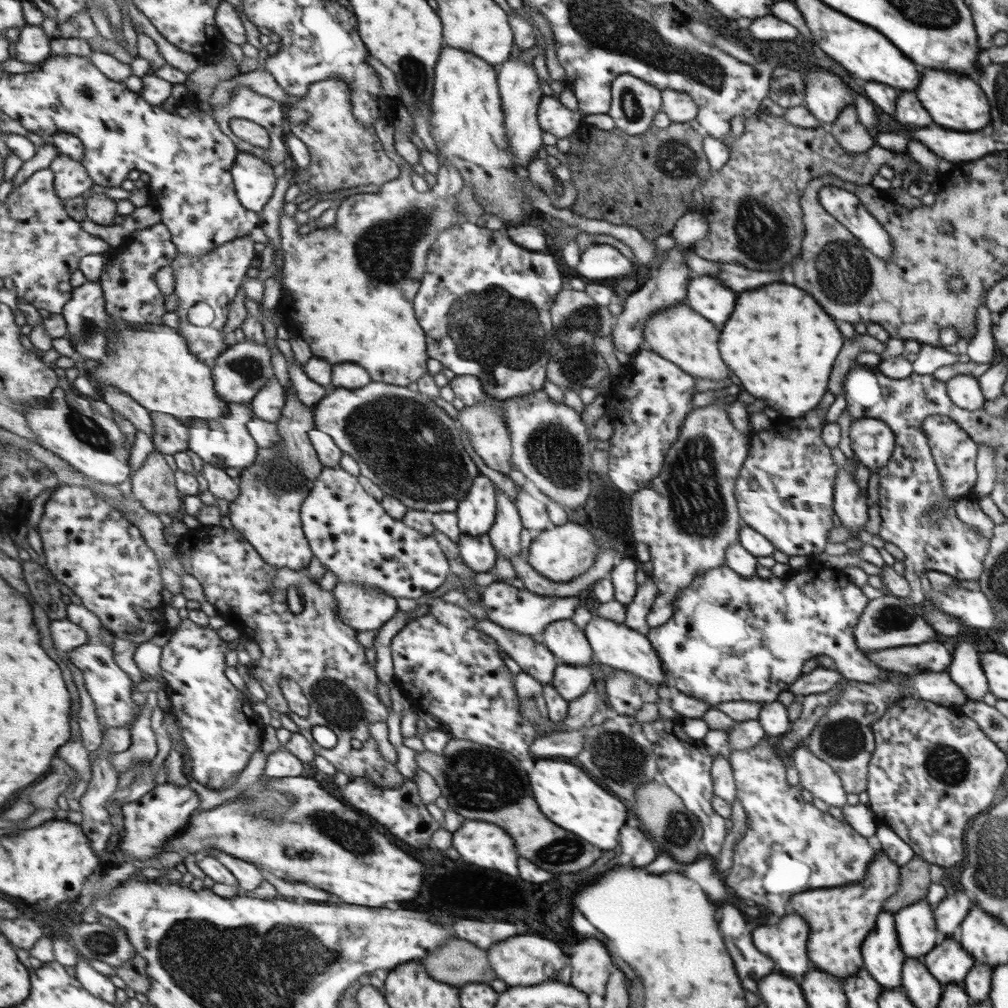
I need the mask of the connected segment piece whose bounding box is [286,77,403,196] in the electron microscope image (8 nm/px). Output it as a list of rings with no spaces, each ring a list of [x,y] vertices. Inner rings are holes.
[[[333,77],[313,83],[304,100],[290,104],[288,130],[308,148],[311,161],[307,168],[310,194],[325,194],[376,184],[381,187],[400,177],[403,167],[385,154],[373,125],[366,127],[355,117],[352,90],[342,78]]]

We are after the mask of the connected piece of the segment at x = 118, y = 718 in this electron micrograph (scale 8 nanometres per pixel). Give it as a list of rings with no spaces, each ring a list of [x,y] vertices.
[[[71,603],[67,606],[67,618],[83,627],[90,636],[88,638],[90,642],[76,648],[73,652],[69,652],[68,656],[83,674],[85,687],[95,704],[99,725],[108,729],[127,726],[129,723],[134,724],[137,718],[133,718],[133,715],[137,714],[141,708],[131,698],[135,690],[135,688],[133,689],[132,677],[116,663],[113,647],[107,646],[100,640],[99,634],[101,634],[101,628],[104,628],[102,620],[85,605]]]

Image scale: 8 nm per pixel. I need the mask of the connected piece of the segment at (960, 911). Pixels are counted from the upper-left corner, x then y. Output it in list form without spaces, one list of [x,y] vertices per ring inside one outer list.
[[[956,891],[938,902],[933,912],[935,913],[936,929],[942,932],[943,939],[956,937],[957,930],[972,905],[973,903],[969,901],[963,891]]]

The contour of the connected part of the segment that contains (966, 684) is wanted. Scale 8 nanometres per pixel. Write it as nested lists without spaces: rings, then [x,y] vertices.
[[[969,640],[956,642],[947,670],[949,678],[962,688],[967,699],[979,700],[987,692],[987,682],[979,664],[979,652]]]

